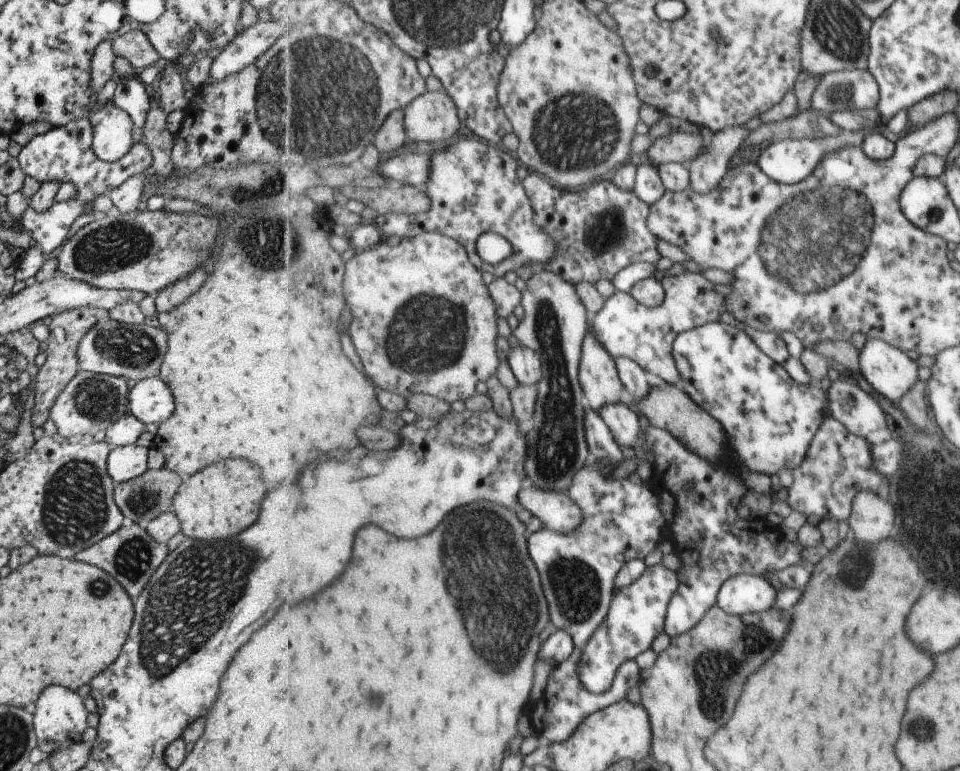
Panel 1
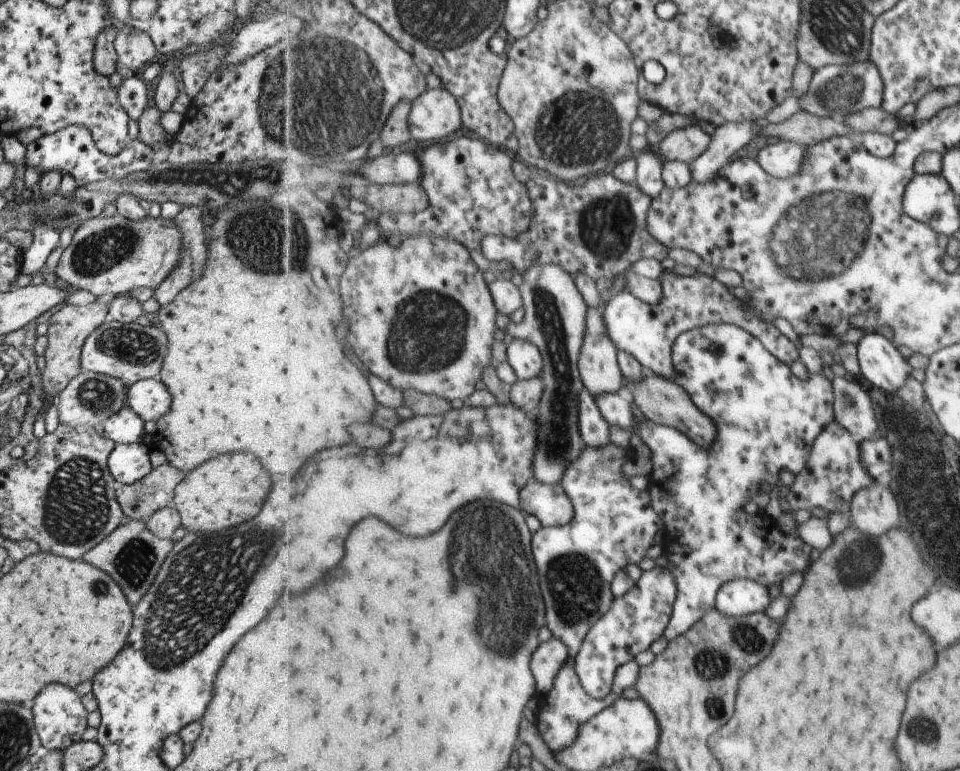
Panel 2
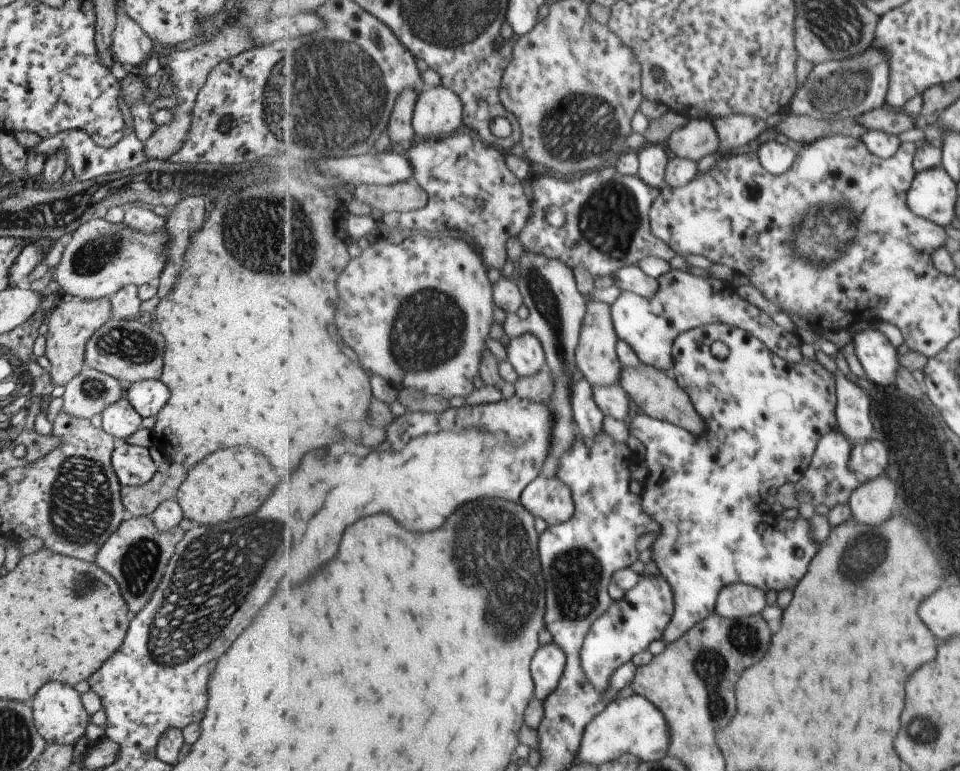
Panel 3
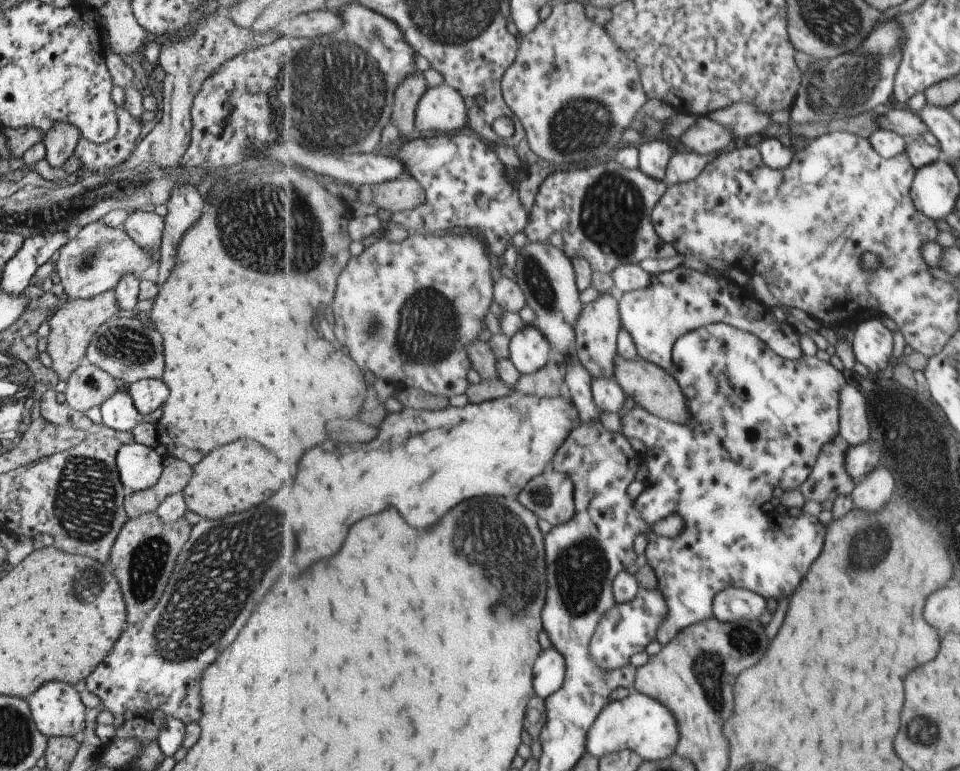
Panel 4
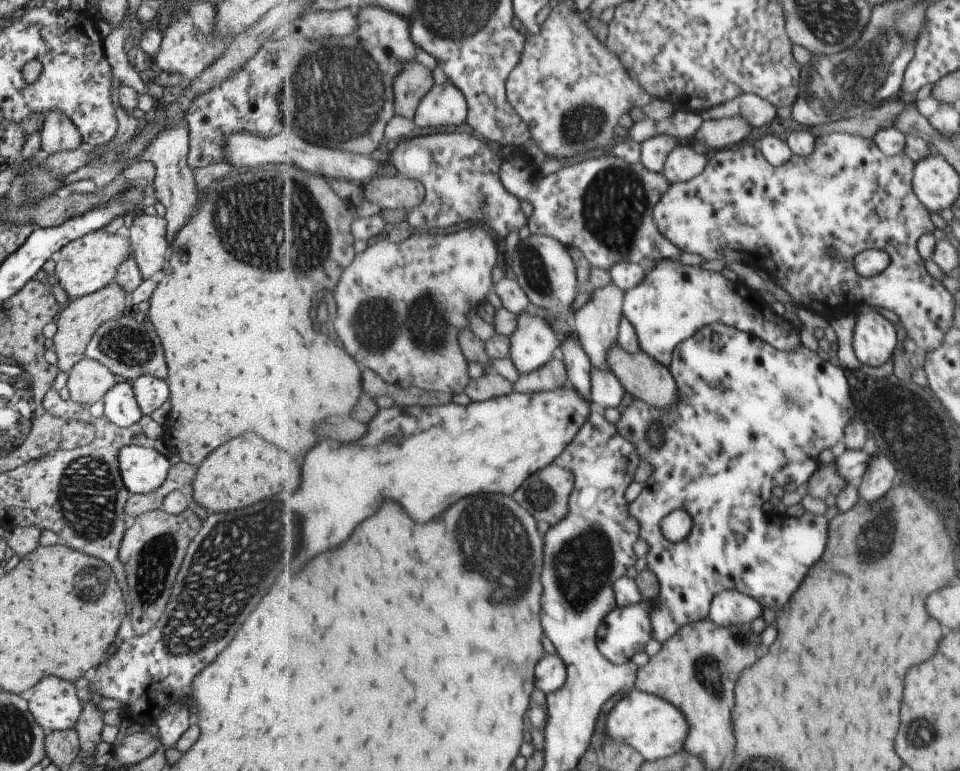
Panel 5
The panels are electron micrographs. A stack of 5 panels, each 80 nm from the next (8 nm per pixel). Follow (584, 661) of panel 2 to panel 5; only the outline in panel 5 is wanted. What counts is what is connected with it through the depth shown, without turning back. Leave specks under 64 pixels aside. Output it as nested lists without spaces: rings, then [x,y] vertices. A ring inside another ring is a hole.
[[[655,599],[646,600],[630,607],[615,607],[597,628],[597,648],[622,665],[629,662],[637,652],[644,652],[654,638],[650,608]]]

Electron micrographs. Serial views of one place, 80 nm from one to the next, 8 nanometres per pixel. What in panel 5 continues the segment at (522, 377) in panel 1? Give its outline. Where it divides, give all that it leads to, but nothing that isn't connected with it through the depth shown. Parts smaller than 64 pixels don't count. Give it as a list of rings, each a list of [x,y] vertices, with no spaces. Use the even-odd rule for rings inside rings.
[[[531,312],[518,315],[518,327],[510,339],[510,357],[521,374],[539,370],[560,353],[562,338],[547,318]]]

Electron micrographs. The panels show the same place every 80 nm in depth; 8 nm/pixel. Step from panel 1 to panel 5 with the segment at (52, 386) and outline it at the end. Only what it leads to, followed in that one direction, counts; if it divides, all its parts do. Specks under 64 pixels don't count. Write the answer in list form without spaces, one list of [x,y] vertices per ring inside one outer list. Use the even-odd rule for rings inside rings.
[[[113,280],[91,294],[68,300],[61,307],[54,320],[57,330],[52,337],[52,350],[57,356],[55,365],[59,368],[60,377],[67,374],[69,369],[84,356],[85,347],[93,331],[106,320],[114,319],[123,314],[128,306],[126,292],[119,286],[119,283]]]

